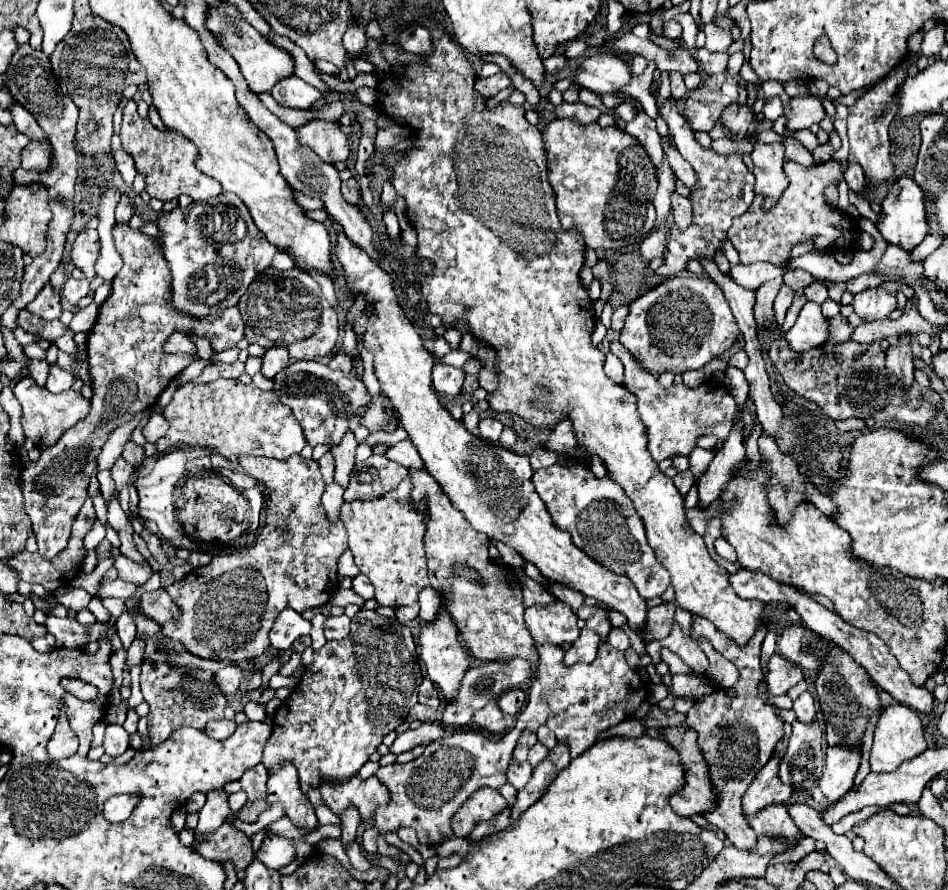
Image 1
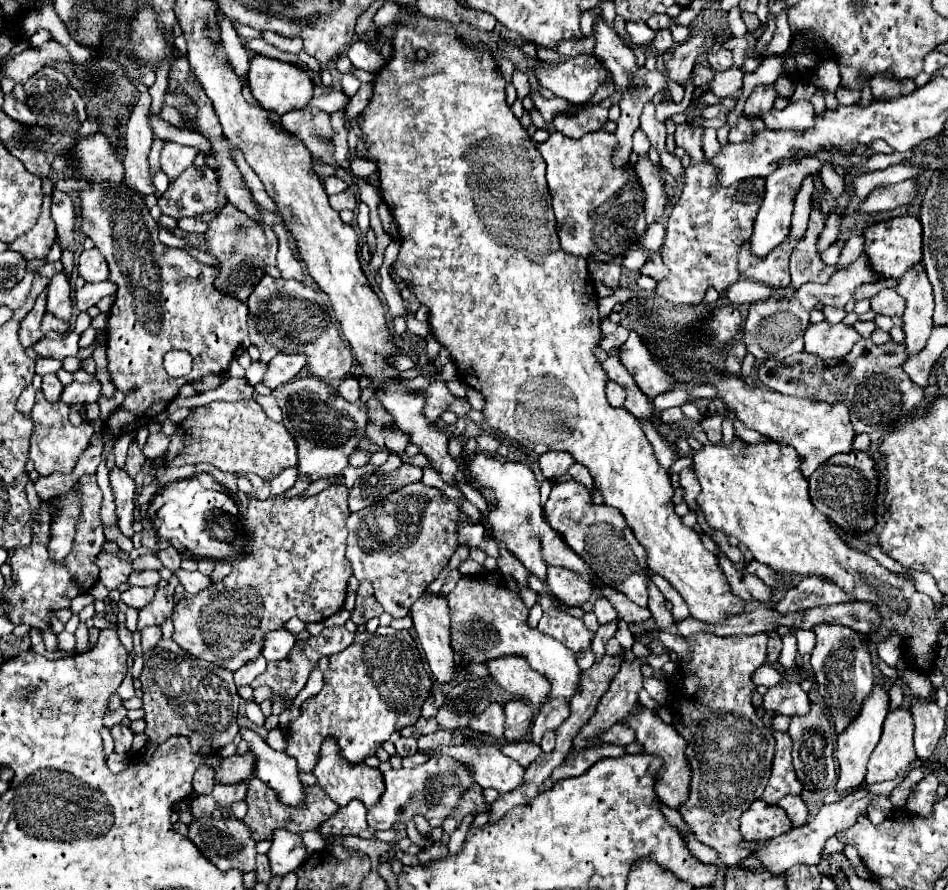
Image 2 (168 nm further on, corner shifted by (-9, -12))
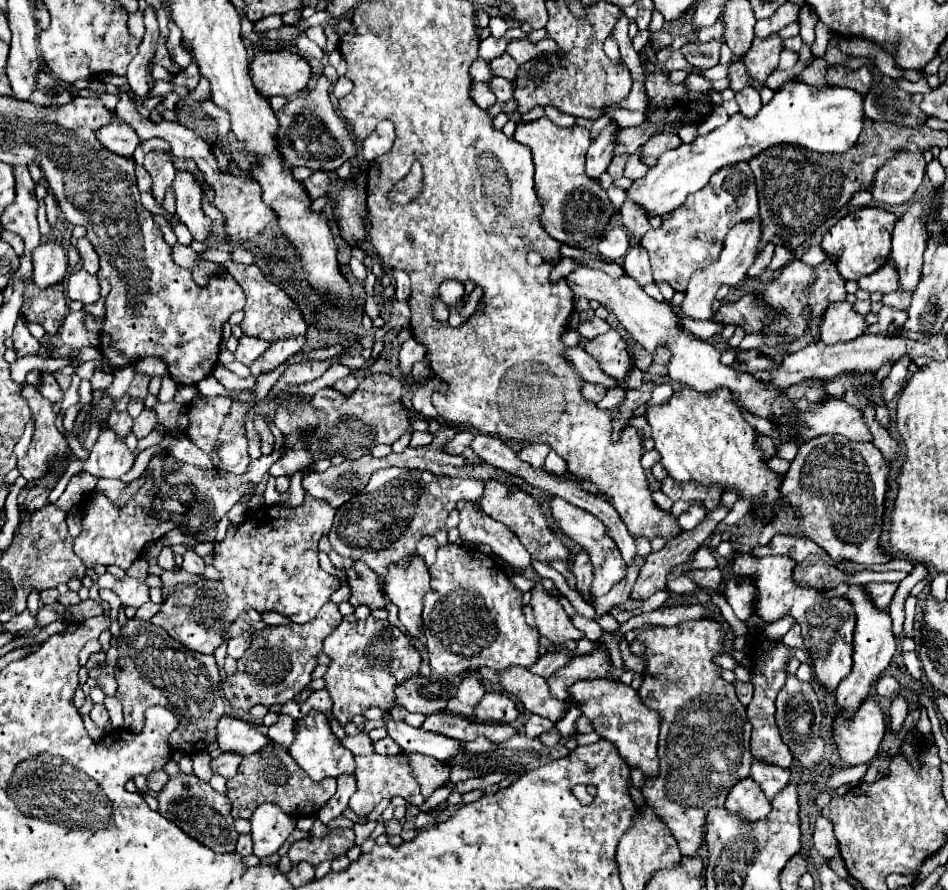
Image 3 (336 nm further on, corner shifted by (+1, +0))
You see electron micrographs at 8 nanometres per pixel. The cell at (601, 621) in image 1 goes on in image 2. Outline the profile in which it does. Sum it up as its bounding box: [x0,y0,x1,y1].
[593,598,619,624]

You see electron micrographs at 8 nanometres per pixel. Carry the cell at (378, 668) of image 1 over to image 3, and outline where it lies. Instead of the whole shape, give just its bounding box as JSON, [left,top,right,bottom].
[323,614,421,724]

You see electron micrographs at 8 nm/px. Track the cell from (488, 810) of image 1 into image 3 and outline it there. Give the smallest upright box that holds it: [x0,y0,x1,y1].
[405,754,449,798]

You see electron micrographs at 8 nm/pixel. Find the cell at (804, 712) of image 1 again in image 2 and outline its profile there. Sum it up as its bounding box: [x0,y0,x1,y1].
[763,682,811,716]

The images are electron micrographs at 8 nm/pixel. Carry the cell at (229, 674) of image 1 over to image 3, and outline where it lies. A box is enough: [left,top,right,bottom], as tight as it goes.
[227,634,251,660]

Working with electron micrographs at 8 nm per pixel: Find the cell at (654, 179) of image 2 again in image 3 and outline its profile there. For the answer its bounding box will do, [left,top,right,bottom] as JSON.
[621,200,651,242]

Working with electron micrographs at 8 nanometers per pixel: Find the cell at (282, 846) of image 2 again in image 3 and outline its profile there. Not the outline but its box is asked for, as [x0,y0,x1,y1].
[251,804,297,858]

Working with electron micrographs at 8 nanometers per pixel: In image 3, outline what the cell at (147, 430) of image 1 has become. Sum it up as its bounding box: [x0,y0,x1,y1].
[133,408,157,438]

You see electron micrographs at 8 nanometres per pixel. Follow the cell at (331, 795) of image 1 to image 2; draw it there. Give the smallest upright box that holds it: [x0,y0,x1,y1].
[313,740,383,808]

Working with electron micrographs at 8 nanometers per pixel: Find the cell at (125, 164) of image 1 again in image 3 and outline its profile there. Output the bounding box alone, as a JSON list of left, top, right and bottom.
[135,166,153,192]

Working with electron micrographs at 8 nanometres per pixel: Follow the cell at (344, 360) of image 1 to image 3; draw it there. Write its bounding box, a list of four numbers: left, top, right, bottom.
[333,374,357,396]

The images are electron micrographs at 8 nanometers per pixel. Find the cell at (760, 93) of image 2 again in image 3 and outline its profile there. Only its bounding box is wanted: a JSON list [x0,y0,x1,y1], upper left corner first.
[743,34,783,84]

